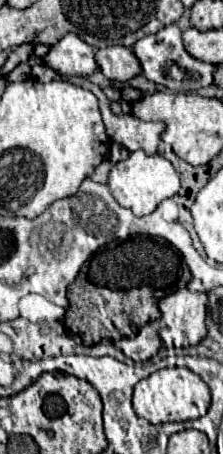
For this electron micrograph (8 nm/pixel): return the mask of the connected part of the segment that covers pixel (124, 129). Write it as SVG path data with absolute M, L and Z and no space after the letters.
M64 76L64 80L80 84L86 90L96 94L96 98L100 102L100 112L102 112L102 118L104 118L104 124L106 124L106 134L114 142L122 144L130 152L134 152L134 150L144 150L146 154L156 154L158 152L158 146L162 142L162 132L166 130L166 124L144 122L144 120L138 120L136 116L130 116L130 114L118 114L116 116L108 108L106 94L96 84L92 84L88 78L68 78L68 76Z

